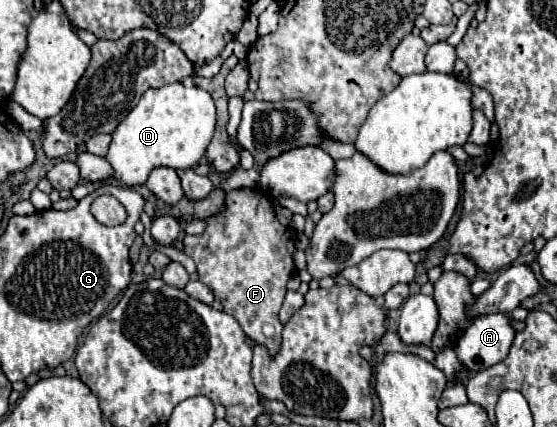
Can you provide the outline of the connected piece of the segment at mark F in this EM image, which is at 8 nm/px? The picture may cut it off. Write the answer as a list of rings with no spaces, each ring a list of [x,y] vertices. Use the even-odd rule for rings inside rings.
[[[233,189],[225,195],[225,211],[211,215],[205,219],[205,231],[201,235],[187,235],[183,239],[183,251],[195,261],[197,265],[197,273],[199,273],[199,281],[203,281],[215,295],[215,299],[219,299],[223,303],[223,311],[233,315],[241,329],[245,331],[245,335],[255,343],[255,345],[265,345],[269,349],[269,355],[275,357],[279,353],[281,347],[281,331],[283,325],[279,323],[279,309],[283,303],[283,297],[287,293],[287,281],[293,277],[295,273],[295,261],[293,261],[293,253],[295,253],[295,235],[291,229],[287,229],[285,225],[279,223],[279,219],[275,217],[275,209],[273,209],[273,201],[269,195],[255,191],[255,189]],[[265,323],[273,323],[277,329],[277,337],[275,341],[269,341],[261,327]]]

